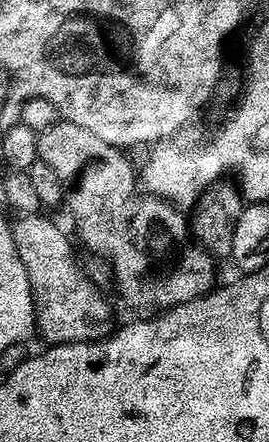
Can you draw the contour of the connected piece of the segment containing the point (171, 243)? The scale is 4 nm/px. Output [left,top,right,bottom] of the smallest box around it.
[39,120,217,312]

